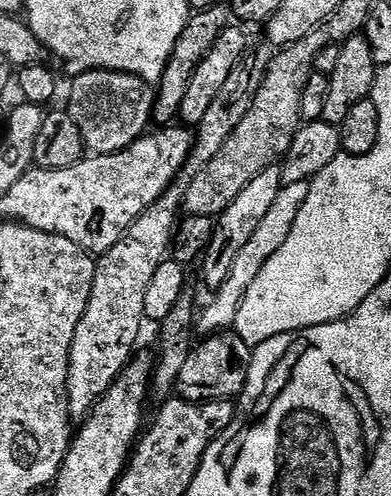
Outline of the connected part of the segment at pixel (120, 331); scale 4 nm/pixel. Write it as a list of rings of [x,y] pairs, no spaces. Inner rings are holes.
[[[263,45],[257,50],[255,47],[250,56],[245,57],[234,72],[230,72],[230,80],[226,80],[226,88],[222,88],[222,92],[218,92],[218,100],[214,104],[210,104],[206,116],[202,116],[194,134],[190,156],[186,160],[184,169],[180,171],[179,178],[172,183],[172,187],[153,206],[146,208],[146,212],[142,212],[142,216],[138,216],[138,220],[134,220],[132,227],[124,233],[122,240],[118,240],[118,244],[114,244],[114,248],[99,255],[94,276],[94,288],[90,292],[90,304],[86,304],[86,312],[78,324],[78,332],[74,332],[74,344],[70,348],[68,412],[73,419],[87,418],[92,413],[92,409],[100,403],[105,392],[114,385],[116,378],[132,361],[134,357],[132,349],[135,348],[136,341],[140,338],[140,329],[146,326],[144,317],[146,292],[150,292],[150,282],[154,279],[154,272],[157,272],[158,266],[169,257],[174,246],[174,235],[178,225],[176,210],[178,214],[183,207],[186,188],[191,184],[192,178],[198,172],[202,172],[206,168],[206,164],[210,164],[210,160],[214,160],[214,156],[218,156],[218,152],[222,152],[222,144],[226,144],[226,140],[230,140],[230,132],[234,132],[234,128],[238,128],[238,124],[242,124],[242,116],[246,116],[246,112],[250,112],[250,104],[254,104],[254,96],[258,92],[262,80],[266,80],[266,72],[270,68],[274,53],[271,45]]]

